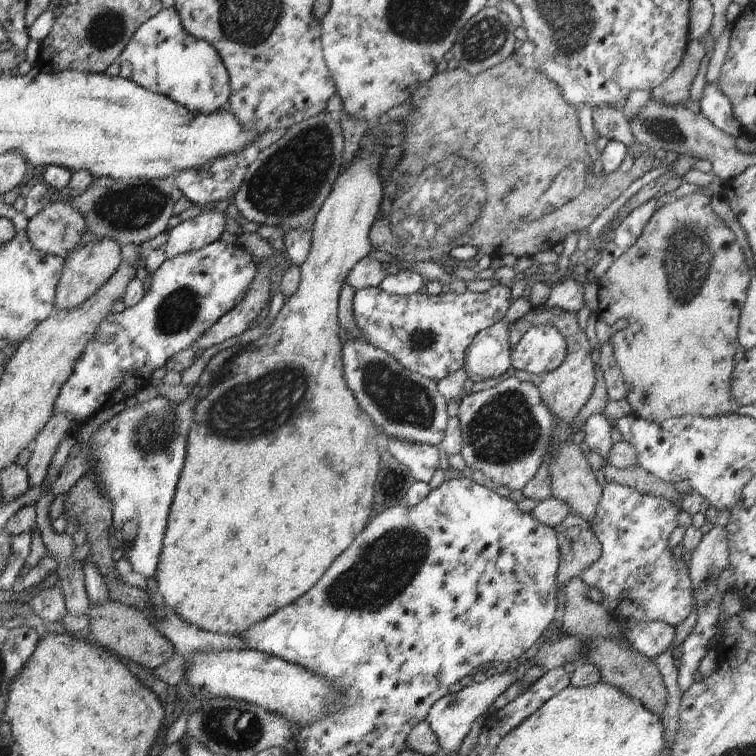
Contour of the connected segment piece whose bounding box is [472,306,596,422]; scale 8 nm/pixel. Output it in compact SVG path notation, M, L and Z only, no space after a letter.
M542 306L530 309L526 316L520 317L516 320L516 324L510 326L509 345L513 347L521 339L521 336L524 336L524 333L532 327L538 325L552 325L554 328L558 329L558 332L562 334L564 340L567 342L568 350L564 362L552 372L543 375L535 375L519 371L511 366L498 378L474 383L472 386L472 393L492 388L507 378L516 377L518 380L534 384L538 389L542 402L553 412L554 415L558 416L560 420L574 421L578 412L580 412L580 410L584 408L586 402L588 402L596 382L596 379L594 378L594 374L596 374L594 368L596 366L592 362L592 357L590 357L593 348L590 346L588 339L586 339L586 333L583 332L582 328L578 325L578 319L576 316L577 314L575 312L559 308L546 309L545 306Z

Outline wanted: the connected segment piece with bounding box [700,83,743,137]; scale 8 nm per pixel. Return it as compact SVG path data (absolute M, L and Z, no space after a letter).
M717 84L704 87L703 98L700 100L702 114L722 132L732 137L740 137L743 132L740 123L734 116L730 101L717 87Z

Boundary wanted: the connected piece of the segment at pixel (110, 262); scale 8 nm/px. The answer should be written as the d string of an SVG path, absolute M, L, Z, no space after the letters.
M111 238L94 239L74 249L65 259L56 296L55 308L71 309L82 304L97 288L100 288L116 272L122 260L121 246Z

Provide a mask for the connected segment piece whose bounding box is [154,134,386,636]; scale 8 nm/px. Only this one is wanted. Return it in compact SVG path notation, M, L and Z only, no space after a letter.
M371 135L364 136L367 140L364 147L360 147L356 154L341 168L333 189L324 201L320 212L316 215L315 225L311 232L311 247L307 259L299 266L301 268L301 281L298 290L288 297L288 301L280 309L273 324L266 330L265 335L258 340L248 343L242 352L236 354L230 361L234 370L230 370L224 380L214 386L214 390L199 400L195 408L195 419L189 437L187 438L186 458L182 469L176 492L167 518L167 527L163 538L163 545L159 554L159 561L155 572L158 582L158 595L186 622L211 633L239 635L255 622L267 619L275 610L296 602L305 592L308 592L318 582L325 570L351 546L352 541L364 530L374 500L374 482L378 476L378 462L380 454L376 445L378 432L375 423L369 414L360 408L351 388L343 377L343 362L341 343L338 338L339 318L338 301L339 292L346 281L348 273L363 258L374 251L369 241L369 232L379 214L382 194L382 180L378 175L381 153L386 146L376 140L384 138Z

